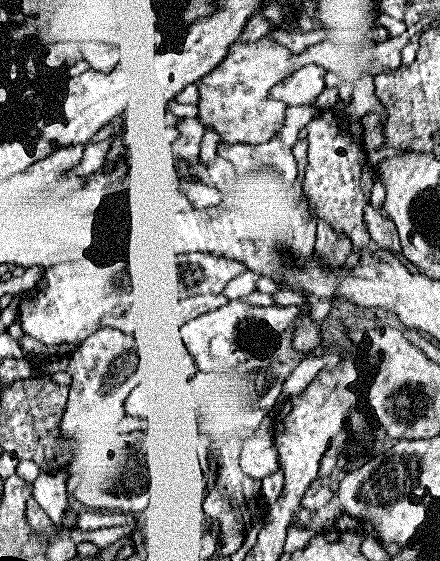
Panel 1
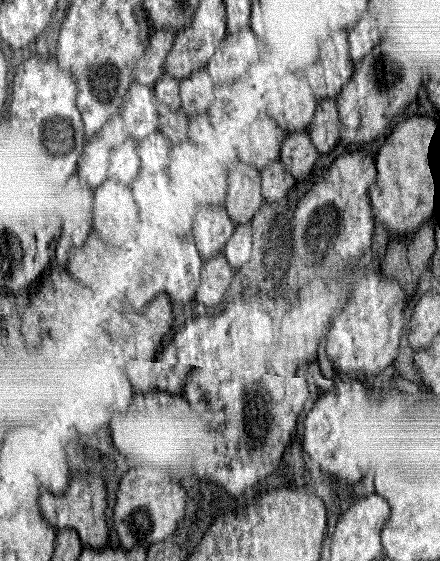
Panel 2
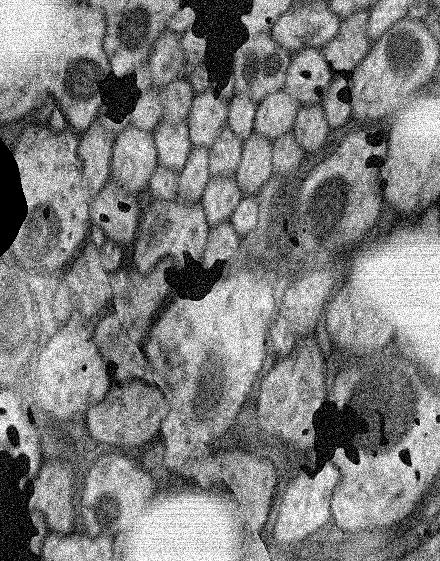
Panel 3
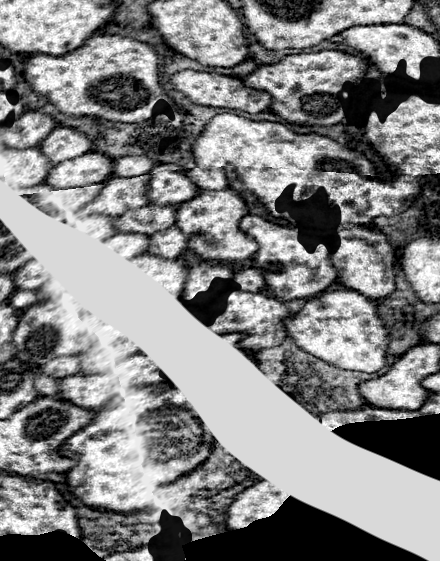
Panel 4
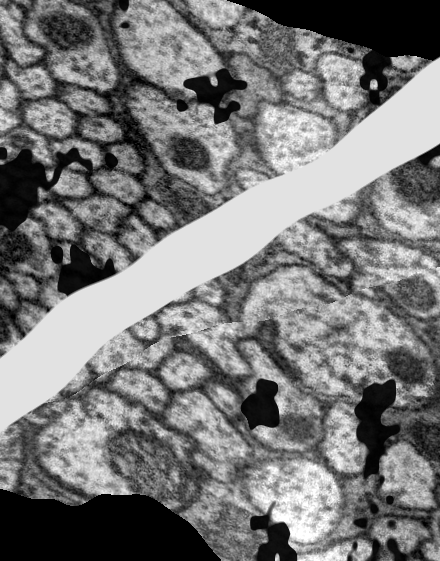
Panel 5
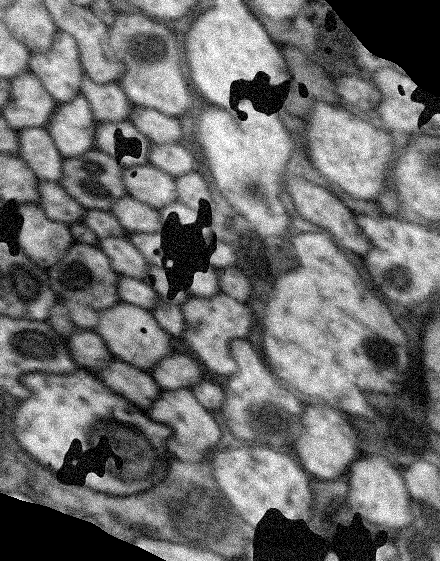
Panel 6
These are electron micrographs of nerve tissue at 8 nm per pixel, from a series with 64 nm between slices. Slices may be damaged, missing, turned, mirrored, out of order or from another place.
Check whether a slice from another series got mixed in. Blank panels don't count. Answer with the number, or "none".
1

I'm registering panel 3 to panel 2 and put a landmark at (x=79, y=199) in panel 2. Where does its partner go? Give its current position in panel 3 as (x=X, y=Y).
(x=101, y=142)

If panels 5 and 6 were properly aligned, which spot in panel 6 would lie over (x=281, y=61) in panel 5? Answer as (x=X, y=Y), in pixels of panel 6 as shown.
(x=336, y=60)

